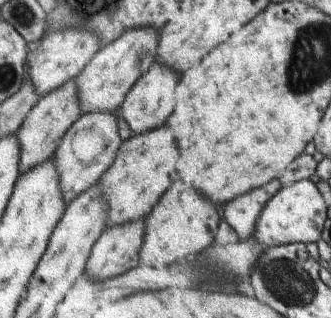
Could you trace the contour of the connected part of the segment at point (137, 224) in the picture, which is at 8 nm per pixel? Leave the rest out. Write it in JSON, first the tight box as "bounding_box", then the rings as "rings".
{"bounding_box":[86,219,144,279],"rings":[[[137,219],[125,224],[106,227],[104,235],[94,245],[86,275],[108,279],[122,275],[138,266],[138,253],[144,237],[144,221]]]}

